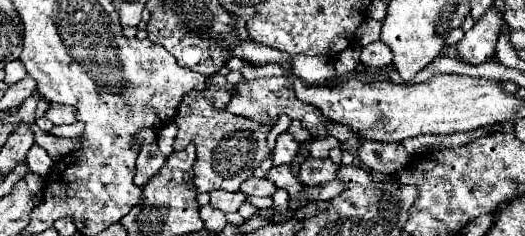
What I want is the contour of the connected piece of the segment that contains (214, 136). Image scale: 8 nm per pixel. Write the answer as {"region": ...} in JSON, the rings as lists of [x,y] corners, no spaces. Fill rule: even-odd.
{"region":[[[221,74],[211,76],[203,92],[189,92],[183,98],[183,104],[175,118],[177,124],[177,136],[173,144],[175,150],[183,150],[189,142],[195,142],[197,146],[197,160],[193,166],[197,192],[213,192],[213,190],[239,192],[241,182],[251,178],[253,170],[265,158],[271,156],[271,150],[267,146],[267,134],[273,126],[259,124],[255,120],[247,120],[243,116],[235,116],[225,110],[233,88],[235,86],[225,76]]]}

